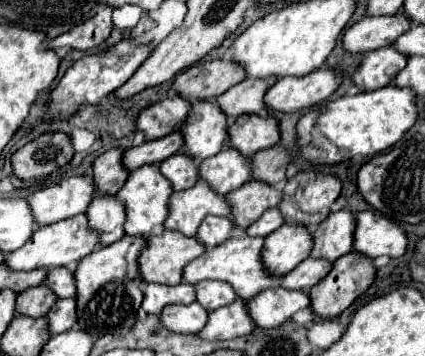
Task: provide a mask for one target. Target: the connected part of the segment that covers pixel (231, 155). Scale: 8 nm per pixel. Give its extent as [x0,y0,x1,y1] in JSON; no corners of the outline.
[199,147,251,193]

